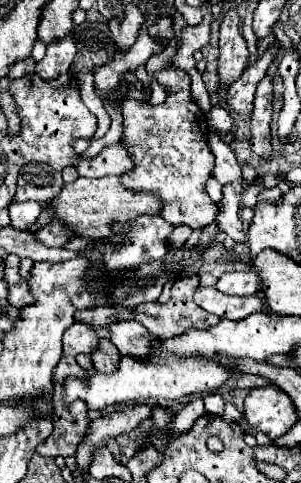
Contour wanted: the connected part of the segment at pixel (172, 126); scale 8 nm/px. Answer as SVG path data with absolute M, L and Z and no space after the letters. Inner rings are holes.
M160 18L152 28L152 36L164 38L168 36L170 44L168 48L152 56L146 70L148 74L164 88L166 100L164 104L152 106L142 100L126 100L124 102L124 132L120 144L128 148L128 156L132 156L132 162L136 168L132 172L126 172L120 176L122 184L130 188L132 192L152 192L154 196L160 196L164 200L164 208L160 208L160 216L168 220L174 226L190 226L190 228L204 228L214 222L216 216L216 204L210 200L210 196L204 190L206 180L210 178L210 172L214 168L214 154L208 148L208 124L204 112L196 106L196 102L190 96L190 76L188 72L176 68L172 64L172 58L176 56L176 38L172 32L172 20Z

